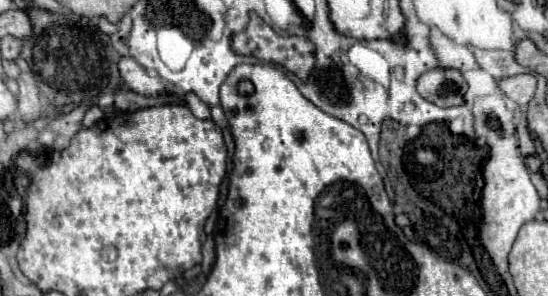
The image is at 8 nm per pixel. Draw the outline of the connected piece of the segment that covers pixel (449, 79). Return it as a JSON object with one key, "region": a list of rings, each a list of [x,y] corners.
{"region":[[[438,67],[438,69],[426,71],[418,79],[416,89],[426,101],[430,101],[438,107],[454,107],[454,105],[464,103],[468,83],[458,69]]]}

